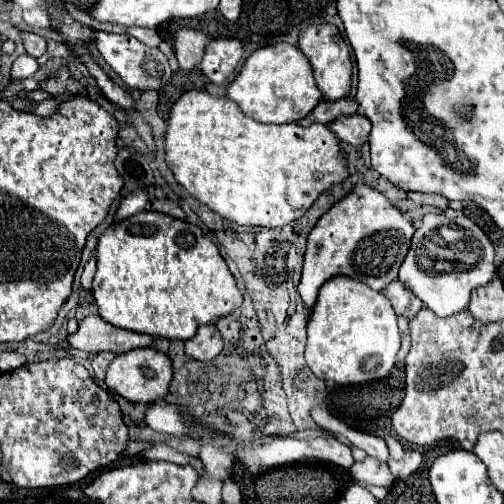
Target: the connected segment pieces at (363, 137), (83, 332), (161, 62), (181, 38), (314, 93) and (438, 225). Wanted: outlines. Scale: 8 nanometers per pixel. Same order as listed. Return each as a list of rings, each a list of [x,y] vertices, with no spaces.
[[[352,115],[352,117],[338,117],[338,121],[334,121],[330,125],[330,131],[336,133],[342,141],[352,143],[352,145],[364,145],[368,141],[368,133],[370,133],[370,121],[362,115]]]
[[[88,315],[80,321],[78,331],[68,337],[68,343],[74,349],[86,353],[100,353],[100,351],[126,353],[136,347],[154,347],[156,337],[114,327],[106,323],[100,315]]]
[[[96,31],[94,43],[98,45],[98,51],[106,59],[106,63],[122,77],[122,81],[130,89],[160,89],[172,77],[172,69],[164,57],[164,53],[160,49],[152,49],[152,47],[140,43],[138,39],[134,39],[130,35],[114,35],[114,33]]]
[[[180,29],[174,39],[174,53],[178,57],[180,67],[186,71],[196,67],[204,55],[206,43],[208,43],[208,37],[202,31]]]
[[[274,43],[274,45],[266,45],[266,47],[256,49],[246,59],[238,77],[228,87],[228,97],[232,101],[236,101],[248,117],[252,117],[256,121],[262,121],[262,123],[294,123],[294,121],[304,119],[318,105],[318,101],[322,99],[322,93],[316,87],[316,81],[312,77],[310,61],[300,53],[300,49],[292,43]]]
[[[426,213],[416,225],[410,251],[398,277],[438,317],[450,317],[468,307],[472,289],[486,285],[494,271],[494,245],[474,221],[466,215],[448,219],[444,213]]]

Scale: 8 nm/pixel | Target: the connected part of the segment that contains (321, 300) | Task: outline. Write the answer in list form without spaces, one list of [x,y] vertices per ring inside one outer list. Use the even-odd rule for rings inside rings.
[[[332,277],[322,285],[308,319],[306,363],[316,377],[338,385],[382,379],[396,363],[400,331],[388,297],[350,277]]]

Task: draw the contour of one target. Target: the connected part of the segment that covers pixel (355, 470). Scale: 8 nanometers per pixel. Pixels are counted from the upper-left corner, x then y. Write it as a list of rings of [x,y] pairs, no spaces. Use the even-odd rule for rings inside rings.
[[[366,457],[364,461],[358,461],[350,467],[350,475],[354,481],[362,483],[362,485],[392,485],[394,475],[390,473],[388,465],[384,465],[382,461],[374,459],[374,457]]]

